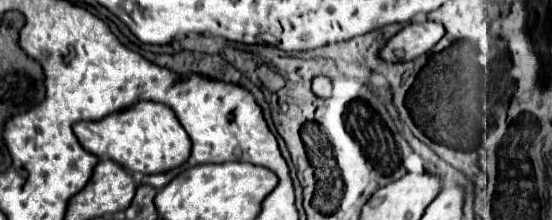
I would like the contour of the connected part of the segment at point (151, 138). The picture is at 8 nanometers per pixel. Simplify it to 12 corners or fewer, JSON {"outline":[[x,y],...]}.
{"outline":[[138,102],[72,130],[86,152],[158,174],[192,146],[172,108]]}

